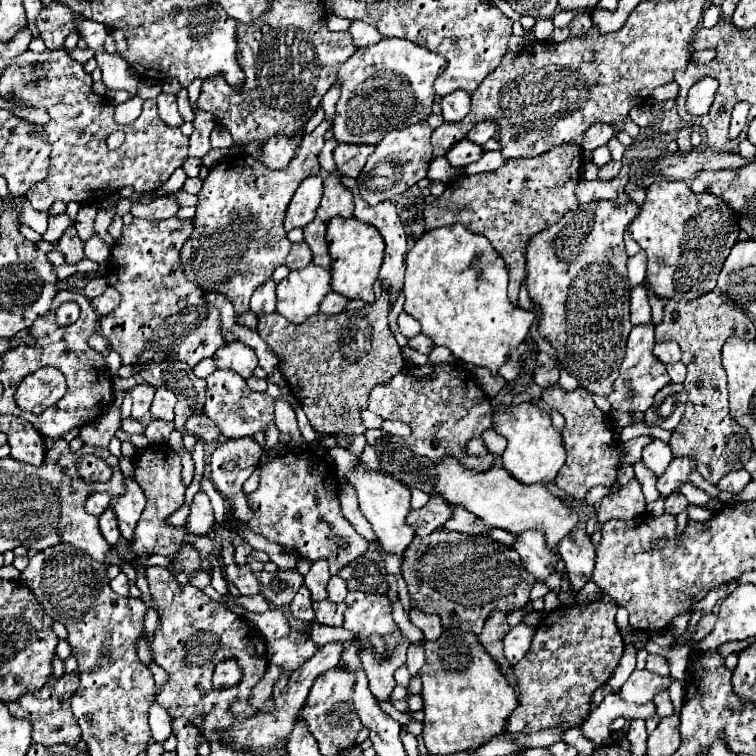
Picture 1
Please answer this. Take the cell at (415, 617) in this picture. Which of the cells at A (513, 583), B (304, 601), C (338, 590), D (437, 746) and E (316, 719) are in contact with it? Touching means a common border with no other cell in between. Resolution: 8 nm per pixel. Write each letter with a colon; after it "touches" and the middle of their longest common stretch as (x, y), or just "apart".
A: touches (430, 613)
B: apart
C: apart
D: touches (438, 637)
E: apart

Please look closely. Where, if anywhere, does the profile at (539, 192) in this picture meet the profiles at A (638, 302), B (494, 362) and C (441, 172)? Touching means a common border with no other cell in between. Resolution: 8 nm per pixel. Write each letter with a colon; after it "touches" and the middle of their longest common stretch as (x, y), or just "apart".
A: apart
B: touches (492, 248)
C: touches (454, 179)

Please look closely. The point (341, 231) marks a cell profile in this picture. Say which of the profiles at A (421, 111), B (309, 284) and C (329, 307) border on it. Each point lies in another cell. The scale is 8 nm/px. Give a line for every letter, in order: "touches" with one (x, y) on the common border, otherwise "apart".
A: apart
B: touches (330, 278)
C: touches (340, 294)

